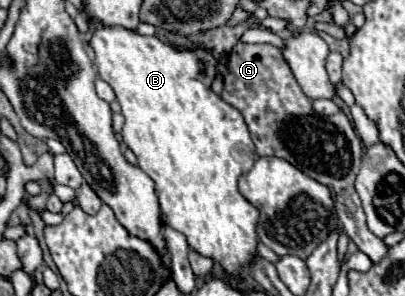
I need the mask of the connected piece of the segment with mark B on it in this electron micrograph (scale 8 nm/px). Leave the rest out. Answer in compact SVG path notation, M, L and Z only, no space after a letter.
M124 27L96 29L90 45L96 55L98 75L114 89L122 107L126 119L124 143L136 153L138 167L154 179L168 225L186 235L190 249L218 261L228 275L238 277L258 257L258 209L238 191L238 179L252 169L256 151L240 111L210 89L218 61L210 51L178 51L156 37L144 37Z

